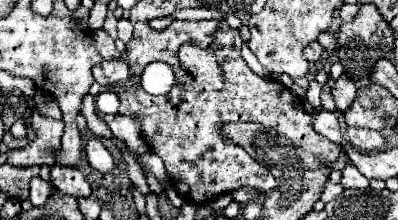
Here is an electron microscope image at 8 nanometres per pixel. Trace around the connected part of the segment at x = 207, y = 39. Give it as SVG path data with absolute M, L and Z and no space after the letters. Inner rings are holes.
M176 20L162 32L152 30L148 24L134 24L134 36L126 44L132 76L140 76L150 62L162 60L172 66L176 82L166 96L152 96L140 88L134 88L132 92L120 92L118 114L140 118L142 136L150 150L164 160L172 186L180 192L180 196L196 204L212 202L216 196L226 192L232 194L240 188L252 188L260 194L266 194L278 184L276 178L242 146L224 138L218 128L224 122L262 122L262 126L284 134L288 140L310 150L326 162L336 162L338 154L342 152L340 146L332 144L312 128L312 116L304 110L296 94L272 78L260 78L246 66L240 56L240 48L240 32L230 28L224 20ZM186 42L208 46L208 50L216 54L220 74L224 74L224 86L220 86L220 90L196 90L196 86L180 86L180 62L176 60L176 54Z

